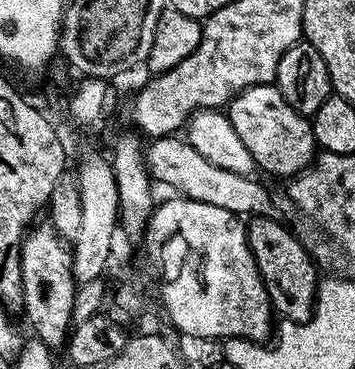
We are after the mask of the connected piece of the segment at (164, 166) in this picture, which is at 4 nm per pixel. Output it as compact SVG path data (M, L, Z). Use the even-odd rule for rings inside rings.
M176 134L157 136L149 144L152 145L143 149L144 161L149 176L157 185L169 184L176 191L173 193L181 197L206 202L210 206L222 206L222 210L230 210L241 218L276 218L281 215L279 198L274 193L267 192L256 178L233 174L230 170L222 170L222 166L214 166L214 162L206 162L206 158L202 158L202 154L198 154L198 150L194 150L194 146L190 146L187 139Z

